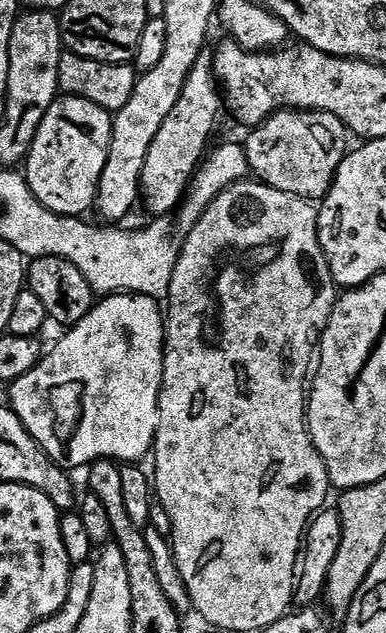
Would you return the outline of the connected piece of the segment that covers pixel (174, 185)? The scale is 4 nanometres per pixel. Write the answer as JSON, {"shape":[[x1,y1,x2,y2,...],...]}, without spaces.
{"shape":[[198,61,186,76,175,106,171,108,171,112,163,120,163,126,151,140,147,158,143,160,141,169,139,198,143,206,145,202,146,208,153,214,170,215,180,205,191,177,202,161,207,148,205,144,213,128,213,120,217,116,217,102,219,106,219,94,214,82,210,63]]}

